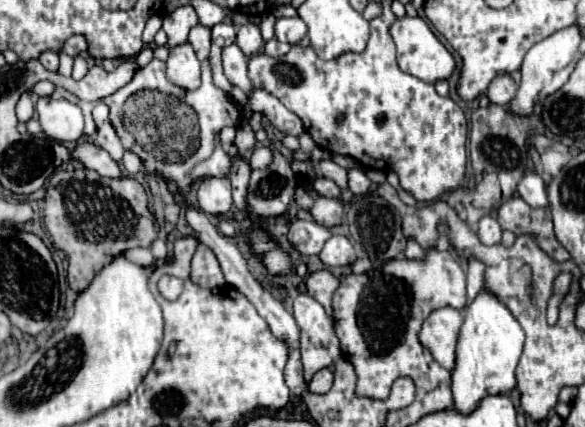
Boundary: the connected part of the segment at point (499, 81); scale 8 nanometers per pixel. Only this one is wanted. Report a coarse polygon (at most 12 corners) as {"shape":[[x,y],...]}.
{"shape":[[502,73],[492,79],[486,95],[496,105],[508,105],[518,85]]}

